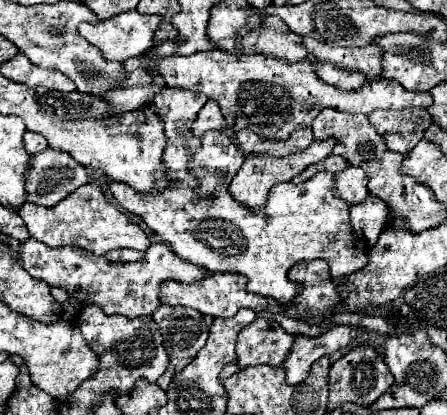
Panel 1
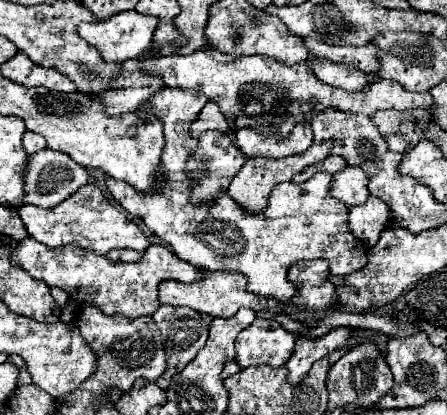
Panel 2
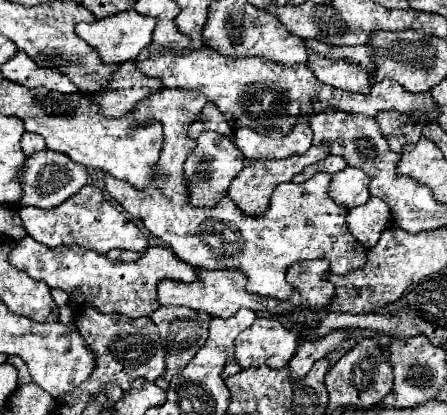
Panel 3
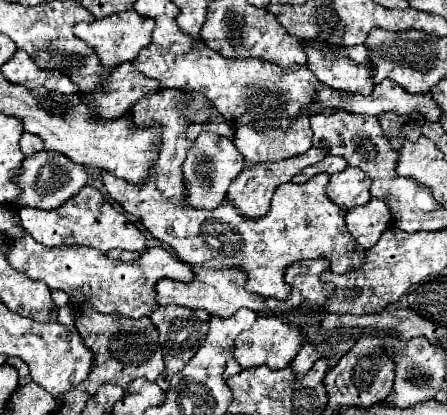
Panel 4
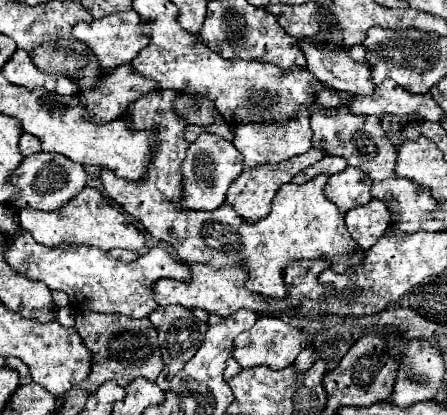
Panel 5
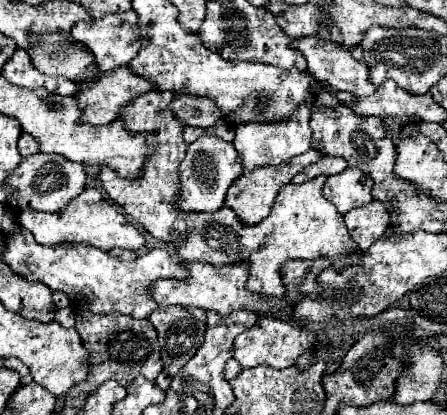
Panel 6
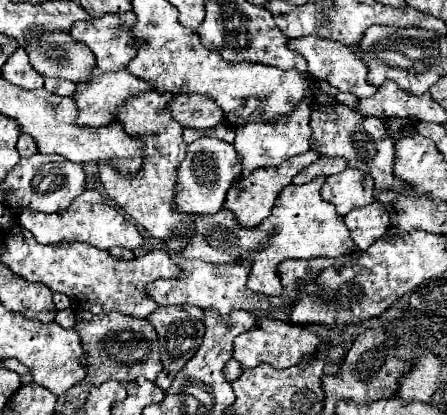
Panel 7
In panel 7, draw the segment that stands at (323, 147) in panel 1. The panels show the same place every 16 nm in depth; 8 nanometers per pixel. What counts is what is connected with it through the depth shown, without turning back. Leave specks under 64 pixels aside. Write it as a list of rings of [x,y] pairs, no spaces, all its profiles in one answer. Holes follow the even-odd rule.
[[[308,150],[308,152],[300,154],[300,156],[294,156],[294,158],[286,160],[286,162],[280,164],[280,166],[256,168],[256,170],[248,172],[248,174],[242,174],[240,184],[244,184],[244,188],[236,188],[236,182],[234,182],[232,188],[230,188],[228,194],[226,194],[224,208],[232,210],[234,216],[236,216],[236,220],[238,220],[242,226],[246,226],[246,228],[258,226],[266,216],[270,216],[270,210],[272,210],[274,200],[276,200],[276,196],[280,194],[280,190],[282,190],[284,186],[288,186],[288,184],[292,182],[292,178],[294,178],[302,168],[314,164],[318,158],[320,158],[320,154],[318,154],[316,150]]]

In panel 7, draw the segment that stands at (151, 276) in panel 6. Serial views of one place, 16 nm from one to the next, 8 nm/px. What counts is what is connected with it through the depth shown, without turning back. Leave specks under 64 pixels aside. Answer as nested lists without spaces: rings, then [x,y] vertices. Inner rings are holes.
[[[18,224],[14,226],[12,234],[4,236],[2,260],[12,272],[26,278],[28,282],[42,282],[52,292],[66,294],[74,310],[90,310],[94,314],[108,314],[116,310],[132,318],[146,318],[152,310],[158,308],[158,304],[152,302],[152,298],[146,292],[146,286],[150,282],[158,278],[184,276],[184,270],[178,268],[178,264],[168,256],[166,250],[152,250],[146,256],[126,262],[120,258],[112,258],[108,252],[82,242],[42,246],[26,228]]]

